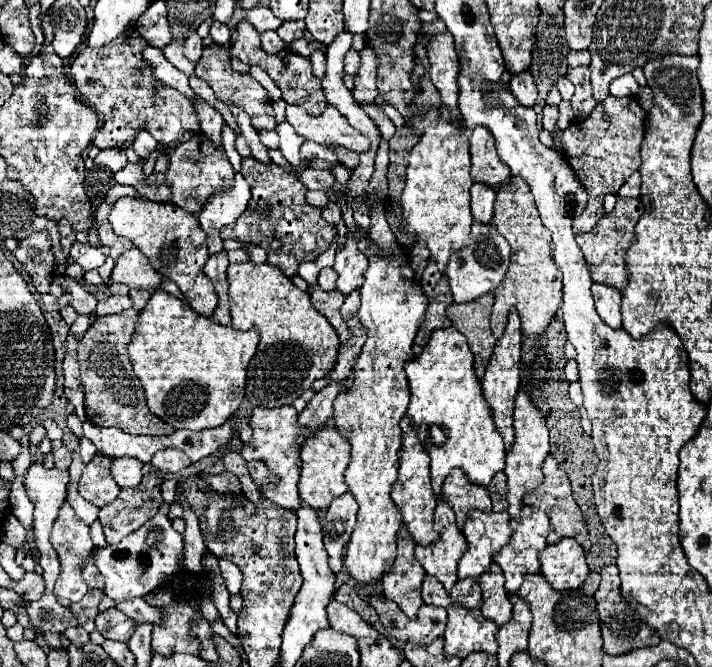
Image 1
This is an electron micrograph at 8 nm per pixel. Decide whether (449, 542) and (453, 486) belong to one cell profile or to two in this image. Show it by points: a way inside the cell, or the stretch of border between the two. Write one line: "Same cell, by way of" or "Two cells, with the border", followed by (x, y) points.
Two cells, with the border (441, 496), (443, 497), (443, 500), (446, 501), (446, 503), (448, 503), (449, 508), (452, 508), (452, 511), (455, 513), (456, 525), (462, 530)

